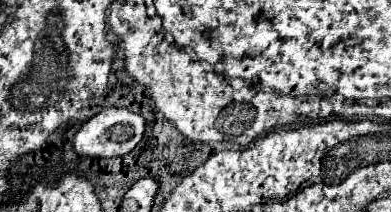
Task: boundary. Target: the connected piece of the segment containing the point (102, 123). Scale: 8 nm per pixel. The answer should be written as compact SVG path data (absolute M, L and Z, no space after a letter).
M109 107L99 115L91 117L87 123L83 123L83 127L75 135L75 151L79 155L89 155L89 157L127 155L143 139L143 133L145 133L145 119L141 115L135 115L123 107Z

